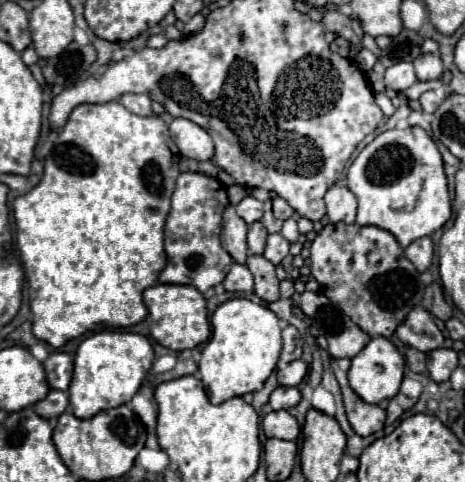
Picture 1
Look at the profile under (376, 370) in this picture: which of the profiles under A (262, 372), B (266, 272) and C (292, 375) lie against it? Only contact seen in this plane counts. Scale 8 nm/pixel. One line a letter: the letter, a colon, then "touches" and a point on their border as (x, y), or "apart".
A: apart
B: apart
C: apart

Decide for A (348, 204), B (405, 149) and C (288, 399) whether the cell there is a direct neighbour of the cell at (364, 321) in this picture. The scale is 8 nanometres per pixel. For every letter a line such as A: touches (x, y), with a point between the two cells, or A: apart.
A: touches (342, 221)
B: touches (383, 229)
C: apart

